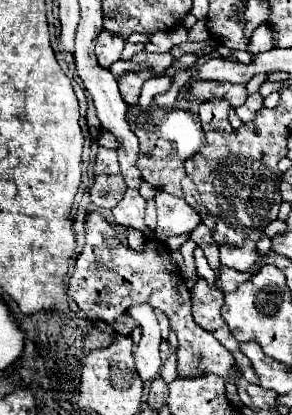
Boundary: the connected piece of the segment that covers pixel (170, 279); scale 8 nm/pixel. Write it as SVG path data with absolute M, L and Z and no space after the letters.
M99 212L87 214L85 230L85 246L75 262L67 286L67 294L77 302L83 314L89 320L113 322L119 314L141 302L147 302L153 308L161 308L169 316L171 328L179 338L177 358L185 360L185 366L179 366L179 378L195 378L199 374L217 374L227 378L235 368L235 358L215 340L211 332L195 324L191 316L189 290L183 278L177 274L177 266L171 262L167 246L159 240L147 240L145 252L139 254L119 242L115 230Z

